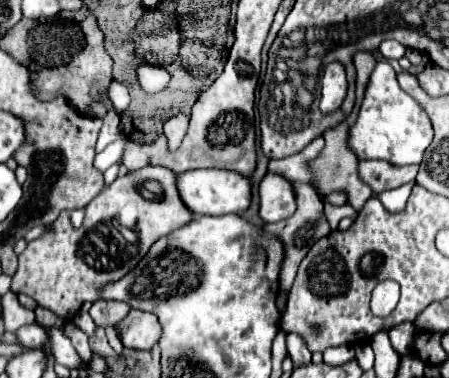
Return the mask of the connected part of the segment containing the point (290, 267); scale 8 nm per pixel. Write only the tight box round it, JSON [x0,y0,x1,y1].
[266,199,330,289]

